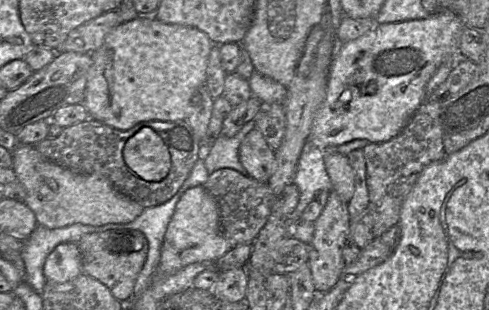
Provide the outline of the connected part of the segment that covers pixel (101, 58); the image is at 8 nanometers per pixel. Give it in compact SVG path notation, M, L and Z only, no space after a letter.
M137 16L136 18L124 22L112 29L105 37L104 43L100 48L91 54L91 66L88 70L87 85L85 90L85 105L89 116L93 119L101 121L111 127L119 130L128 130L136 124L143 121L160 120L160 121L178 121L187 120L188 107L191 98L196 89L202 85L206 85L206 70L208 58L213 48L213 42L208 35L196 27L185 26L180 24L169 24L161 22L152 16Z

